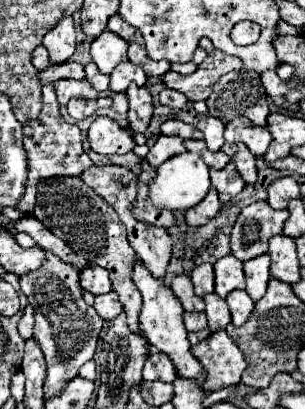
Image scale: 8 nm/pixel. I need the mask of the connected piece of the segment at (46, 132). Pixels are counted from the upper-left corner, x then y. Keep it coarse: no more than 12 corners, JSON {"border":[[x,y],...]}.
{"border":[[53,85],[23,125],[27,191],[17,205],[33,215],[37,185],[79,175],[93,161],[77,125],[59,113]]}

